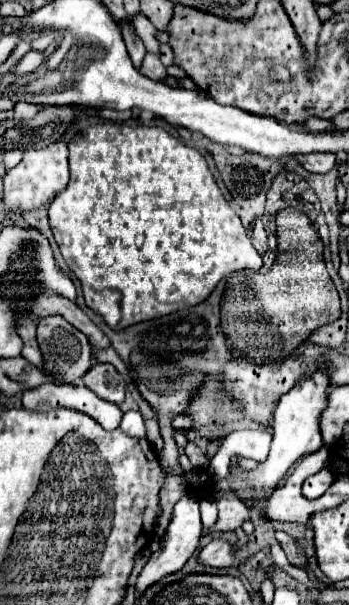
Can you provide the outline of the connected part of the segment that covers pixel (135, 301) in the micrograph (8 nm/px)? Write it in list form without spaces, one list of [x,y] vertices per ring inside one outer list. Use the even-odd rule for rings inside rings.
[[[125,123],[91,125],[83,131],[79,131],[75,135],[75,139],[69,143],[69,167],[71,167],[69,185],[67,185],[65,191],[61,191],[55,197],[55,201],[49,207],[51,231],[55,235],[55,241],[61,249],[61,255],[63,255],[65,263],[75,273],[75,277],[81,281],[87,307],[93,309],[95,313],[99,313],[111,329],[123,329],[123,327],[129,327],[131,323],[141,323],[141,321],[147,321],[147,319],[169,315],[169,313],[177,311],[177,309],[183,309],[183,307],[197,305],[197,303],[205,301],[209,297],[209,293],[215,289],[215,285],[223,277],[227,277],[229,273],[239,271],[239,269],[251,269],[251,271],[261,269],[261,265],[263,265],[261,255],[251,245],[251,241],[247,237],[247,231],[241,225],[241,219],[229,207],[223,193],[219,191],[203,155],[199,151],[183,145],[179,139],[169,135],[165,129],[145,127],[145,125],[131,127],[131,125],[125,125]]]

